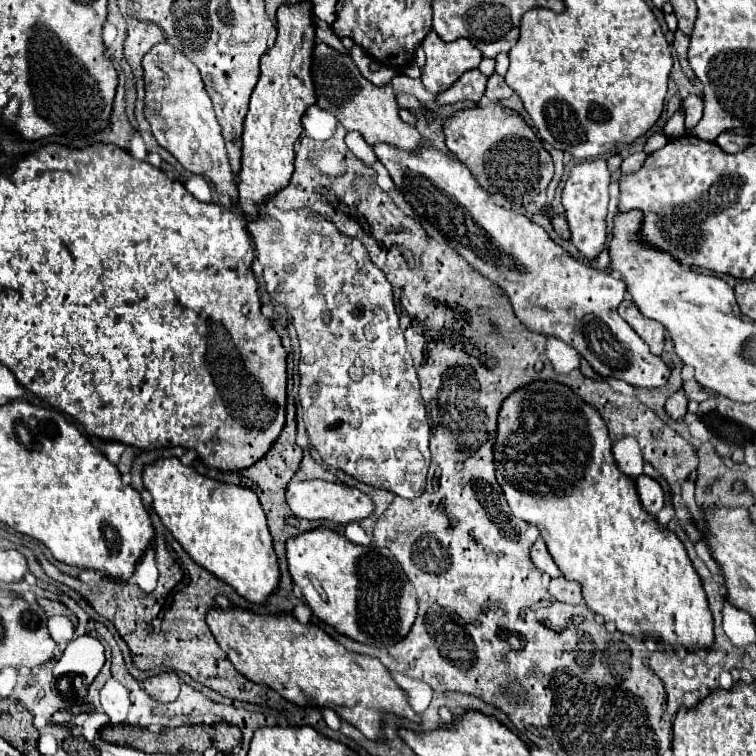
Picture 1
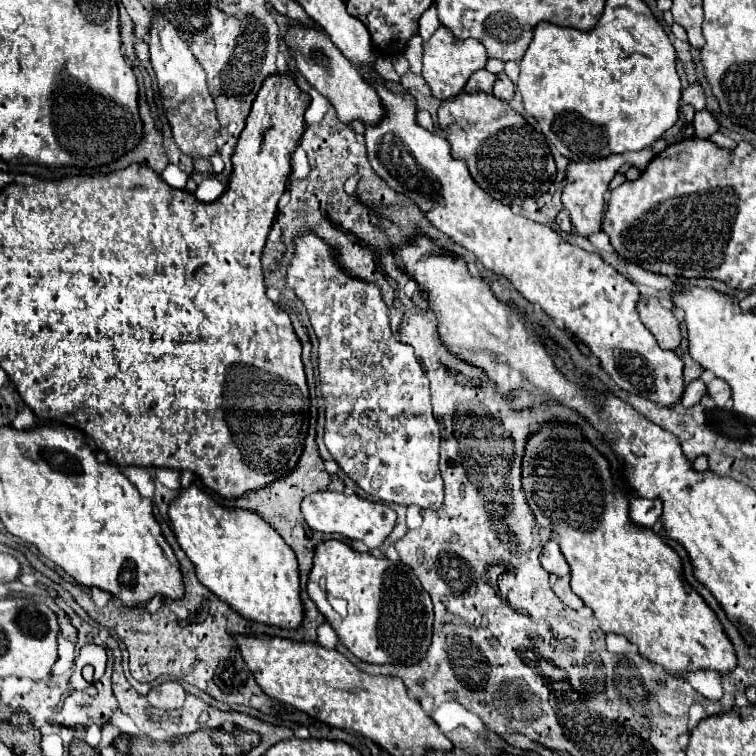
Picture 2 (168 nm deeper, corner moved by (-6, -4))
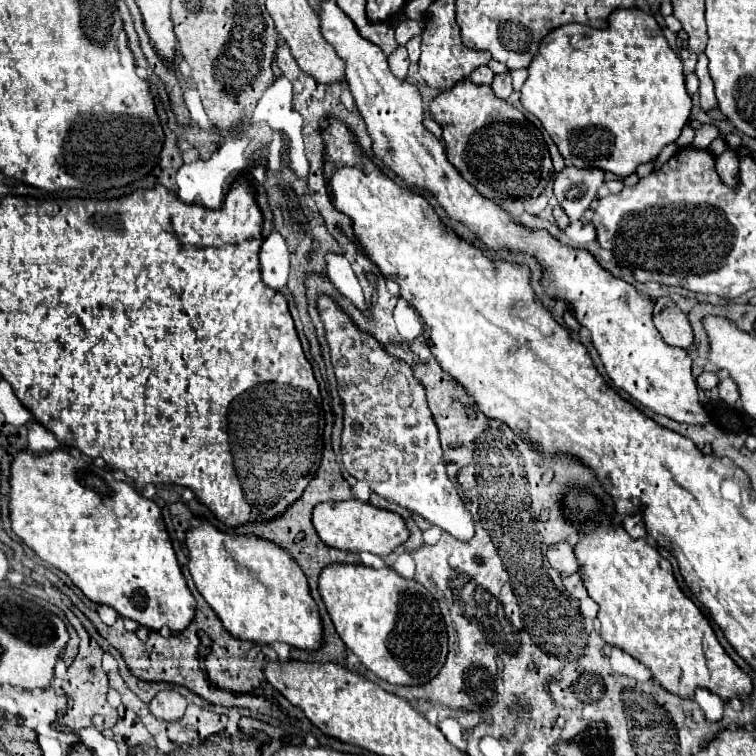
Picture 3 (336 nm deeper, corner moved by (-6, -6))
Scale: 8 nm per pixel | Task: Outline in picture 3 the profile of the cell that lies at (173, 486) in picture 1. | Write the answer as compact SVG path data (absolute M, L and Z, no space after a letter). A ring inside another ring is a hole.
M204 518L198 522L186 530L188 568L198 592L216 610L226 630L236 638L260 644L286 642L300 650L318 650L322 642L318 606L292 556L266 538L226 534Z

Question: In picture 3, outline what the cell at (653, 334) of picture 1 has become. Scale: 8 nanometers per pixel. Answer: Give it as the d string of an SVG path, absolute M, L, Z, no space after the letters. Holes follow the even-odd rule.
M666 302L662 310L654 310L654 326L666 344L676 348L688 348L692 344L692 328L686 314L672 302Z

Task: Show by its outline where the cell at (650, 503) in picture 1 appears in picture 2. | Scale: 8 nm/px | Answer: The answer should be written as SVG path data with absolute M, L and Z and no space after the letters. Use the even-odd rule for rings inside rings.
M630 498L630 520L640 528L652 528L662 514L660 500Z

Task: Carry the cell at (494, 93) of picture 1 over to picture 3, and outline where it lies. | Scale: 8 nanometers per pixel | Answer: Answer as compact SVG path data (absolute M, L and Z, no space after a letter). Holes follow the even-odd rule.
M498 74L498 76L494 76L492 90L494 90L494 94L498 98L508 100L508 96L512 94L512 78L510 78L510 74Z

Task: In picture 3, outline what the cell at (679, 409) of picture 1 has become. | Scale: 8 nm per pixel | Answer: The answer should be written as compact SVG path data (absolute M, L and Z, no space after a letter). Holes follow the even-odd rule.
M704 372L704 374L700 374L700 376L696 378L696 384L698 384L698 388L702 388L702 390L712 390L712 388L718 384L718 378L716 378L716 374L712 374L712 372Z

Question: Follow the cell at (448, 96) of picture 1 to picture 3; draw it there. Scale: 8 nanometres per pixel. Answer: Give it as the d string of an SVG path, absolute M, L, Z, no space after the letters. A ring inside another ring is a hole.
M480 66L480 68L476 68L476 70L470 74L470 80L472 80L474 84L492 84L494 74L492 74L492 70L490 70L488 66Z

